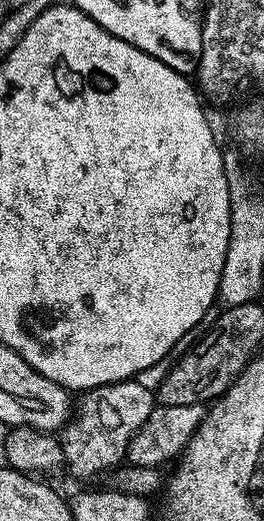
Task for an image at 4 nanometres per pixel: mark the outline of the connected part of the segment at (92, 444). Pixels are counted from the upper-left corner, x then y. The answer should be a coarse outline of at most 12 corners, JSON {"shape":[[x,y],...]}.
{"shape":[[133,378],[93,388],[62,434],[67,475],[125,463],[154,407]]}

